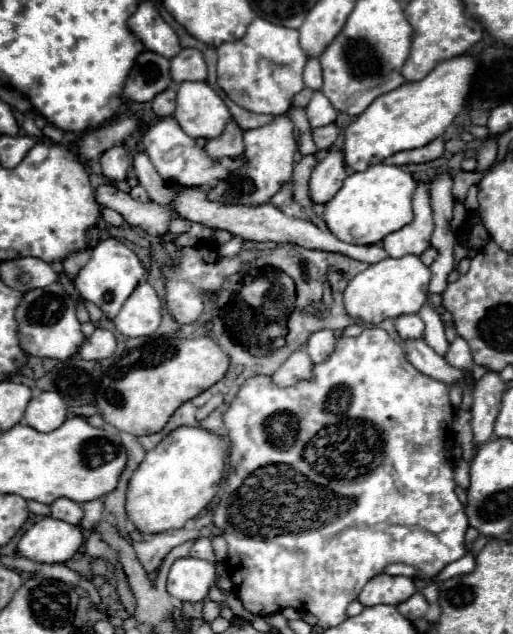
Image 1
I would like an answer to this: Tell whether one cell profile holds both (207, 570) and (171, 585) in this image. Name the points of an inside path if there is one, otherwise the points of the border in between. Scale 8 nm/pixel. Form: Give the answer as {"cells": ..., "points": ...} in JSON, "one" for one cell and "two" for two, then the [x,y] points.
{"cells":"one","points":[[206,573],[181,584]]}

